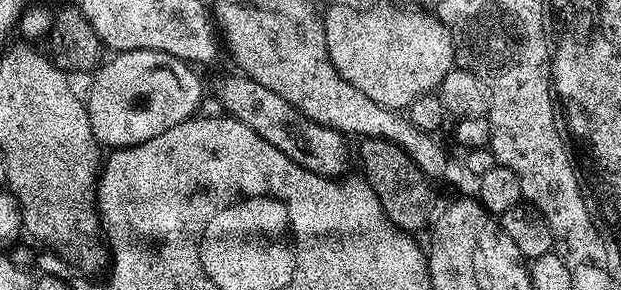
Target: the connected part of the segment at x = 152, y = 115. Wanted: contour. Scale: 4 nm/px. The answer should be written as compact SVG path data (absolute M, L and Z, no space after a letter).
M124 50L108 57L94 71L90 79L91 91L85 94L89 124L100 147L122 148L145 144L145 140L153 140L153 136L161 136L161 132L169 132L169 128L174 128L187 118L196 117L205 91L202 80L190 69L194 70L184 59L160 50Z

